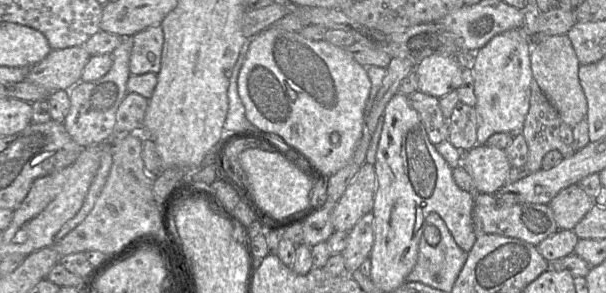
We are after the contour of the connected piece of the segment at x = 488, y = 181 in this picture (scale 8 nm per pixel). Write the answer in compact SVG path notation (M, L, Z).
M476 145L462 152L461 165L473 180L476 193L497 193L508 182L511 168L505 151L487 145Z

